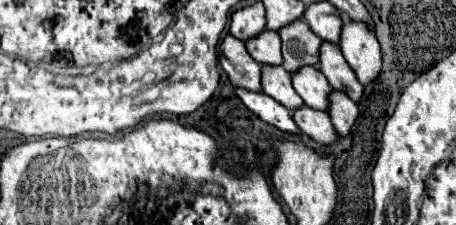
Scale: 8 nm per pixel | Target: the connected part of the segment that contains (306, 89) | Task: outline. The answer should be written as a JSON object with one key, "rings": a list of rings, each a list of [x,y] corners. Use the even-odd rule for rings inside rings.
{"rings":[[[304,66],[292,72],[292,86],[306,106],[326,110],[326,94],[330,94],[330,84],[318,68]]]}

